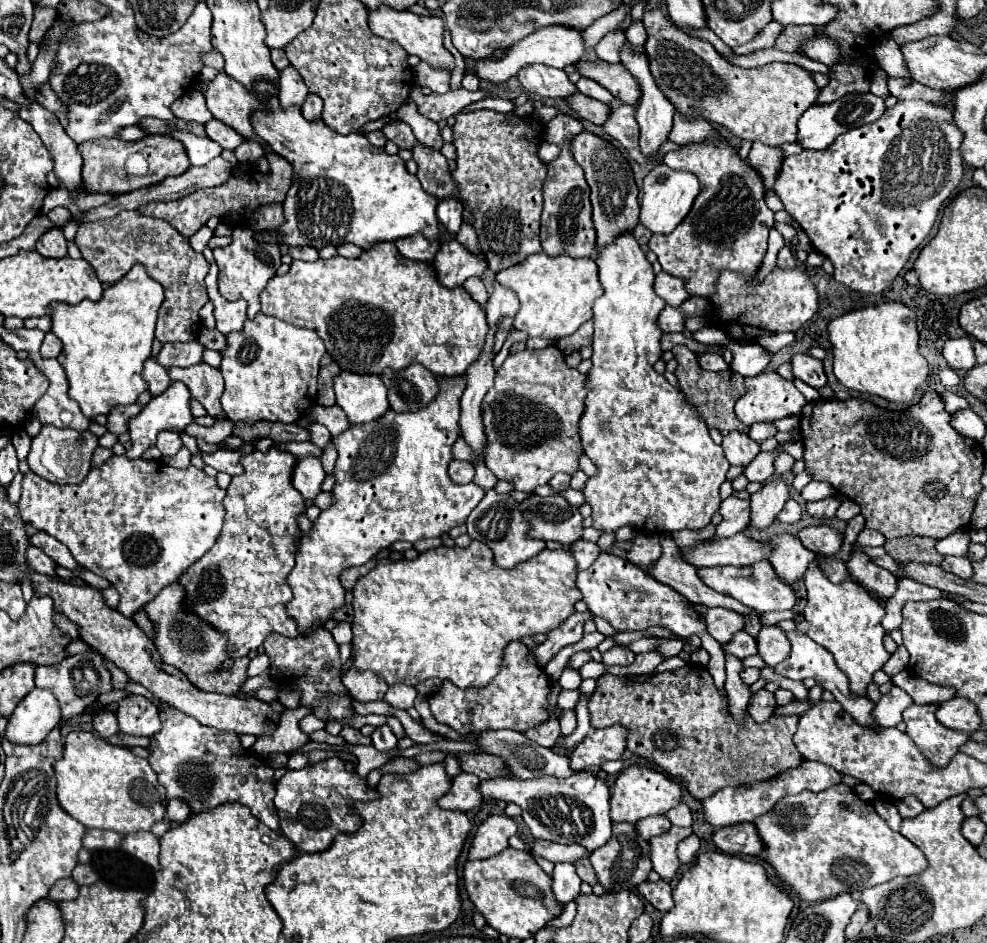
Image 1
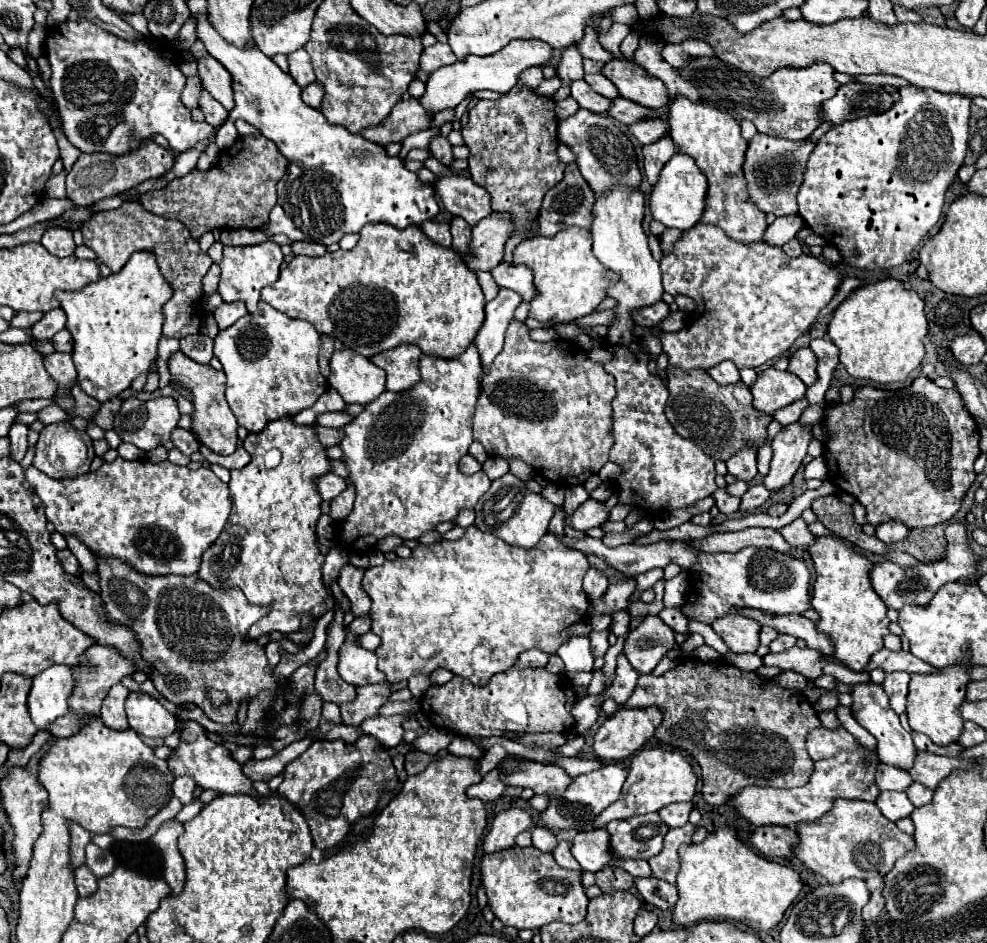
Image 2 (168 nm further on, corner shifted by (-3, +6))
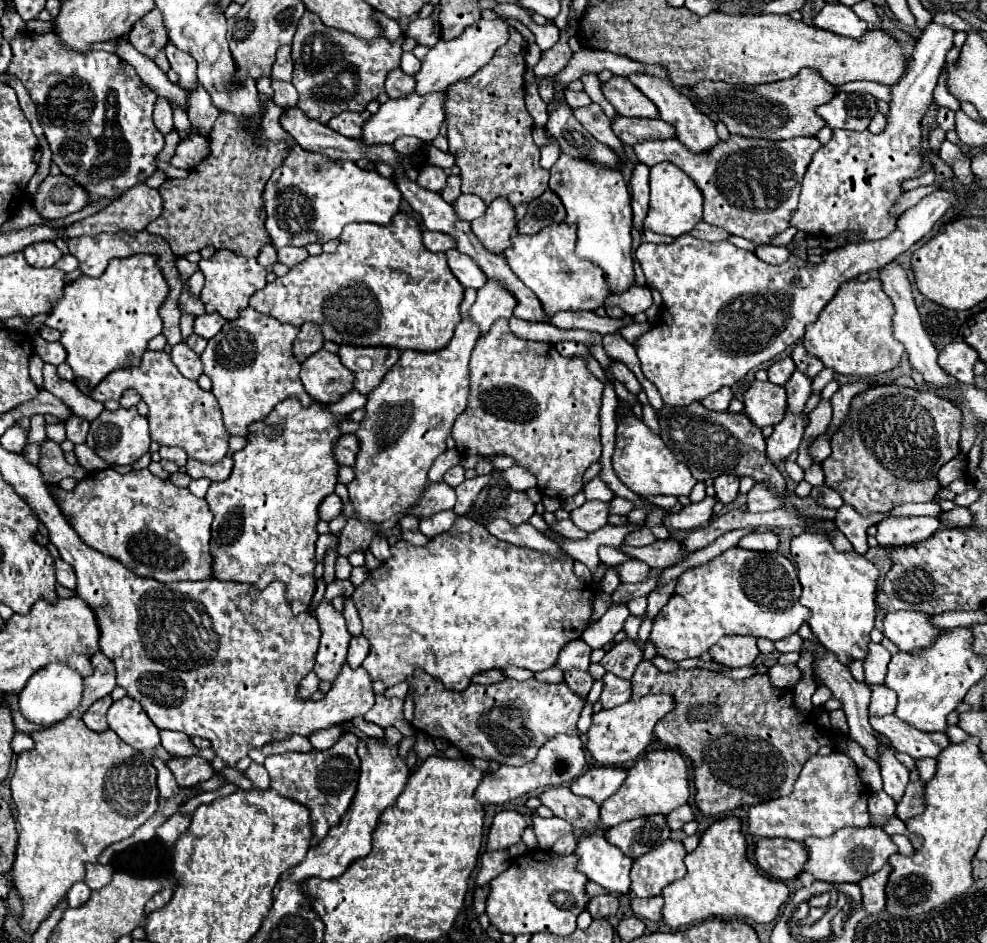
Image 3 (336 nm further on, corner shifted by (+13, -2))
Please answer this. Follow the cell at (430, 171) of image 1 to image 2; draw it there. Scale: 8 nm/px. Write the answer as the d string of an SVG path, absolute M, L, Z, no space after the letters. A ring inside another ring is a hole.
M440 176L434 184L434 190L442 198L446 210L464 218L470 226L476 226L476 222L492 212L490 194L470 178Z

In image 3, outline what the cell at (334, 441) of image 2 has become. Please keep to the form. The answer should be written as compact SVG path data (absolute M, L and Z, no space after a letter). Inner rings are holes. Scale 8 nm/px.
M344 434L334 442L334 458L340 464L354 466L356 452L358 452L358 438L354 434Z

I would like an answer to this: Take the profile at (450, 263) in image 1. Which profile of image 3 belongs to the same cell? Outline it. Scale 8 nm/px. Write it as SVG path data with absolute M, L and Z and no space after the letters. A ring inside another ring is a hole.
M496 198L488 206L486 214L472 222L472 232L492 254L502 254L510 246L510 236L514 230L514 208L504 198Z

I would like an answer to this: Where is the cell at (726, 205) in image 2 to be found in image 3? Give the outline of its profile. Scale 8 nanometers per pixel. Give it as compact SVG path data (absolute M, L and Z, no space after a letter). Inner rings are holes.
M632 74L632 76L628 76L628 80L636 88L640 88L640 92L646 94L656 104L656 108L660 112L660 118L664 122L668 122L670 126L674 126L676 140L680 140L684 146L688 146L688 150L692 150L692 152L706 152L706 150L712 150L720 142L720 138L716 134L716 128L714 128L714 122L708 116L700 114L686 96L676 92L672 88L672 82L666 82L666 80L660 80L656 76L648 76L648 74Z

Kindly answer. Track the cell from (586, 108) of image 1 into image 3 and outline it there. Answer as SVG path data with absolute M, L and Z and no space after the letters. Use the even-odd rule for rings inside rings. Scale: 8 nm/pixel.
M616 116L612 120L612 132L624 142L624 144L636 144L642 140L662 140L662 138L674 138L674 128L660 118L626 118Z

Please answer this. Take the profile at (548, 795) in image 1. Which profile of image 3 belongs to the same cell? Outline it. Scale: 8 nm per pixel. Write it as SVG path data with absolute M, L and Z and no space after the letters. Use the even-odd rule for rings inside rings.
M596 766L584 772L582 776L578 776L570 784L570 790L578 796L592 798L596 804L602 804L606 798L610 798L620 788L624 778L626 778L626 770L622 768Z

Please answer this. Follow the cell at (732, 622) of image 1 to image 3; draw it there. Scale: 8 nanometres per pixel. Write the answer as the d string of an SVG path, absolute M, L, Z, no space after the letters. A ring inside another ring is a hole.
M724 636L708 652L714 662L732 668L750 666L754 658L760 654L756 648L756 638L752 636Z

